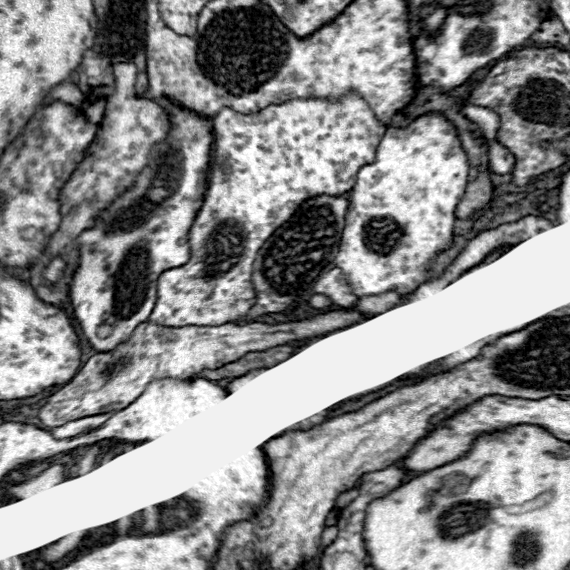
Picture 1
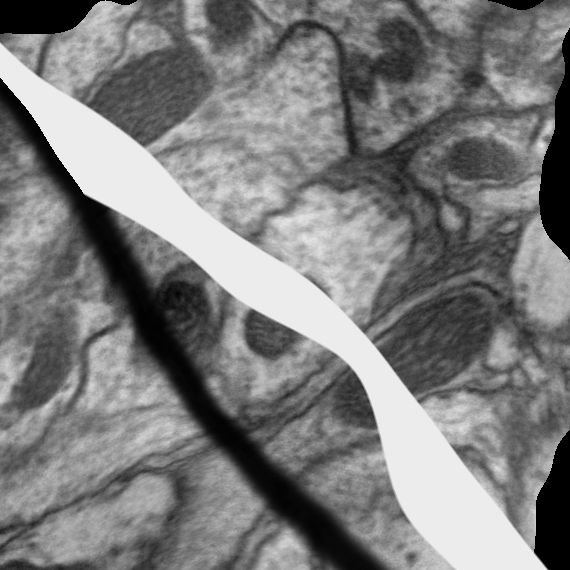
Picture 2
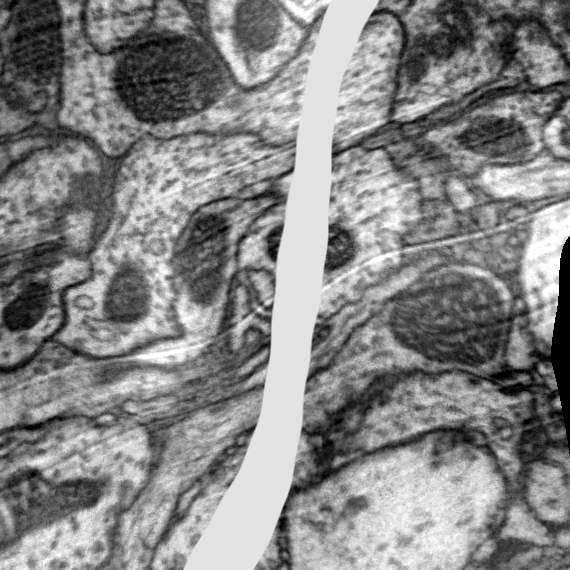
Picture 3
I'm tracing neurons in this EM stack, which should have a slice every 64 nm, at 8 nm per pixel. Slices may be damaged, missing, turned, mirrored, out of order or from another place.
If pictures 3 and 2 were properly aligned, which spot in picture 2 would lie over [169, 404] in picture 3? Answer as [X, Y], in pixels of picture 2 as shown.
[193, 446]

